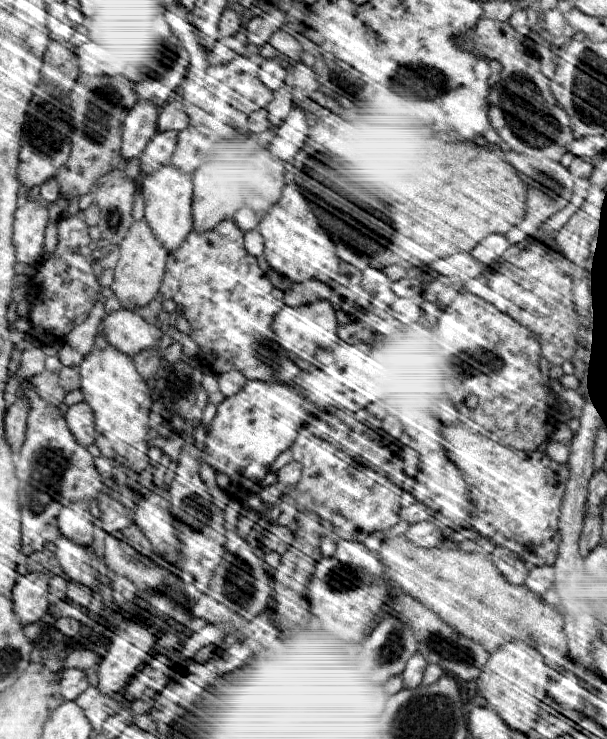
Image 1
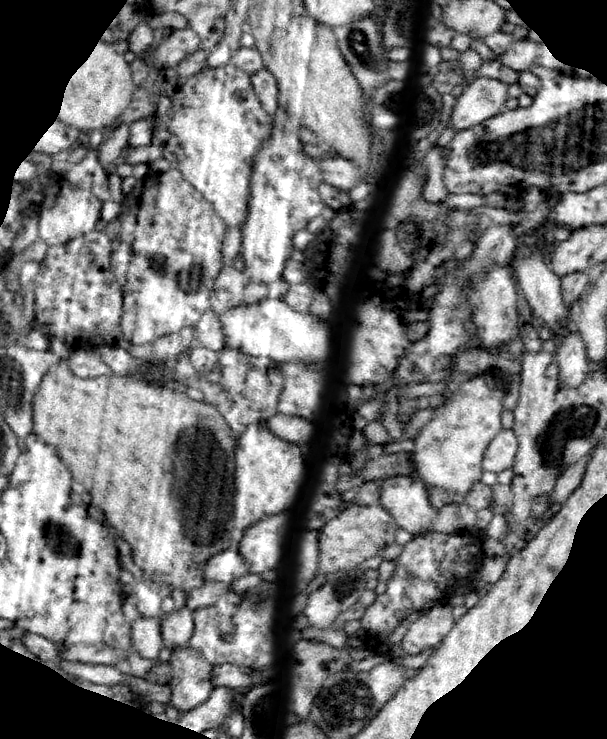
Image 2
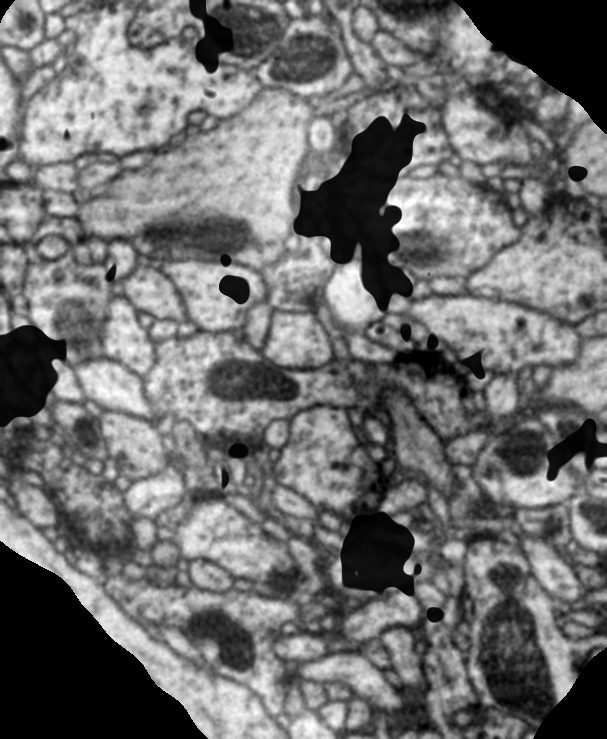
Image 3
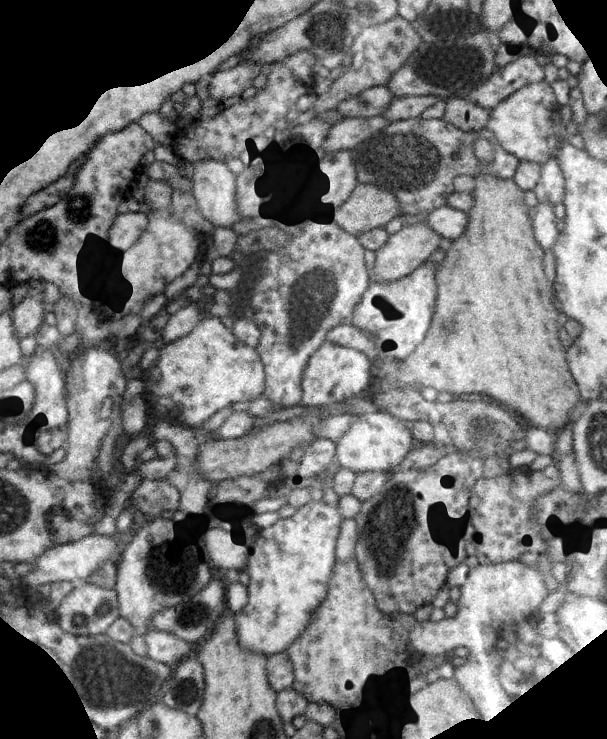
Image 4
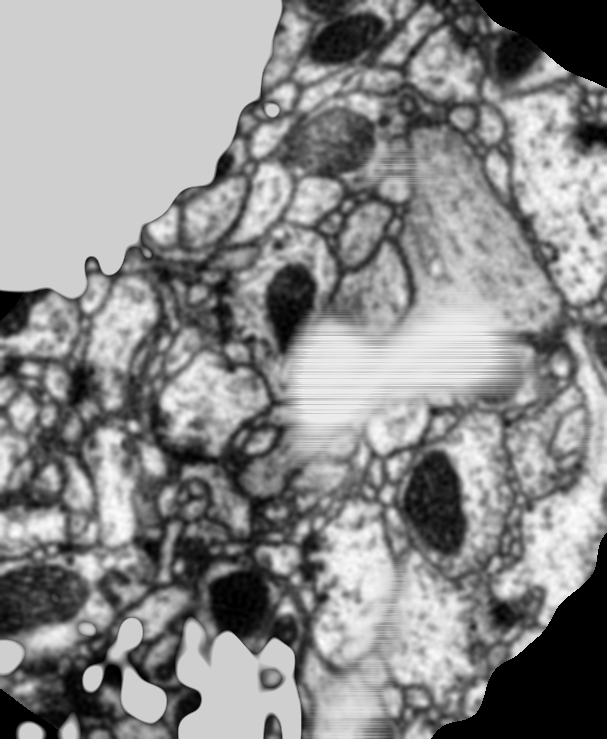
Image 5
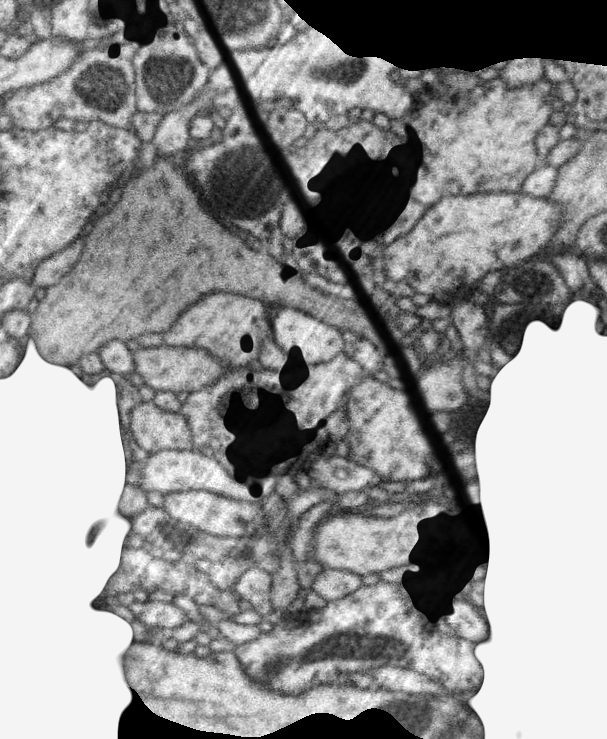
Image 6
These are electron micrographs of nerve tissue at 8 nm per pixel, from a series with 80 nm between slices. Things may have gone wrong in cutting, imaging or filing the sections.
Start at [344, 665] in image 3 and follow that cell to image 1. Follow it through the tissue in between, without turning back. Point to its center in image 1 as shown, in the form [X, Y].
[76, 567]

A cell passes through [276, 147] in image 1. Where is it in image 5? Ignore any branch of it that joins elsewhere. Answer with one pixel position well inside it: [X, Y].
[397, 190]

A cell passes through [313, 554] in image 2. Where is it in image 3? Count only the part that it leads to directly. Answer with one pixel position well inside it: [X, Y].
[113, 386]

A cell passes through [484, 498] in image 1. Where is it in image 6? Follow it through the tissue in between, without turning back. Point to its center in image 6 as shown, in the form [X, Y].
[470, 142]

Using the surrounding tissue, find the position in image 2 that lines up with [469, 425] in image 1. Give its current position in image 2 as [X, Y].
[220, 231]

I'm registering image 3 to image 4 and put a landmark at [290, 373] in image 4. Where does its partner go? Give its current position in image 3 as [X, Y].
[310, 382]

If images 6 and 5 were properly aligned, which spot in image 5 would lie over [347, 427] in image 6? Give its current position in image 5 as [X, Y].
[233, 364]

